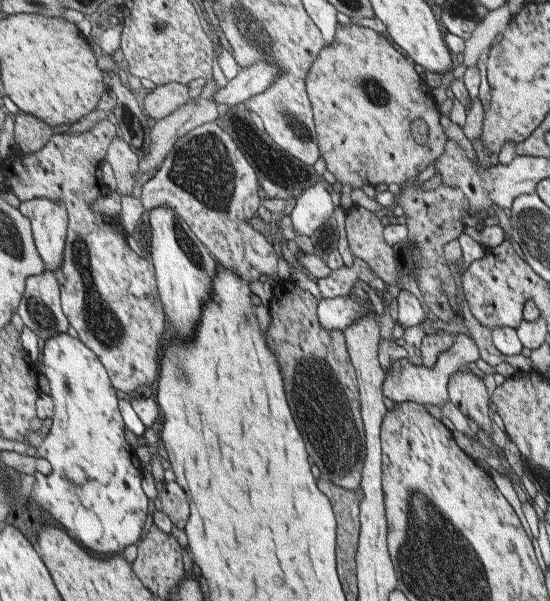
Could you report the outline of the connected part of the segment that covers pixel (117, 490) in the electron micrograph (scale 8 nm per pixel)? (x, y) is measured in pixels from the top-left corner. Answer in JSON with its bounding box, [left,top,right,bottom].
[27,333,147,553]

